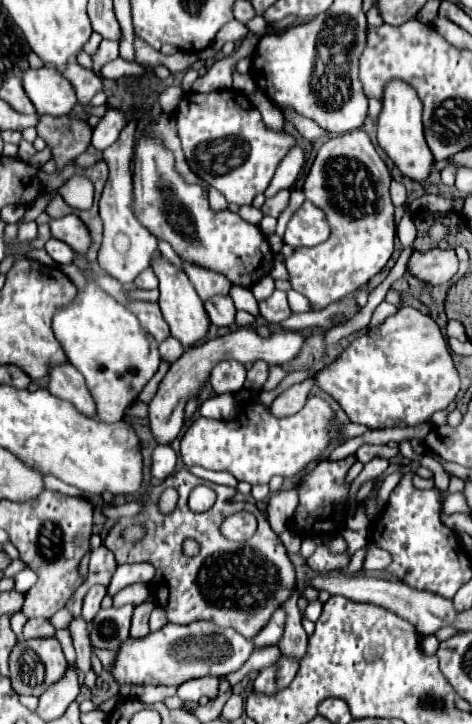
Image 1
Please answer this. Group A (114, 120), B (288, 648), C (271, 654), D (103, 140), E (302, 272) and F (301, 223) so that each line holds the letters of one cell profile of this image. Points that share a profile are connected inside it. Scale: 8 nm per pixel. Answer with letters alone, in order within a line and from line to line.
A D
B
C
E
F

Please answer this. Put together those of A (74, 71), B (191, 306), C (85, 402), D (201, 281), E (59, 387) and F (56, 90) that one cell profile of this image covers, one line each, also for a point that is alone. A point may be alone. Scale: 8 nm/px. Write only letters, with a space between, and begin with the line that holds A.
A
B
C E
D
F

